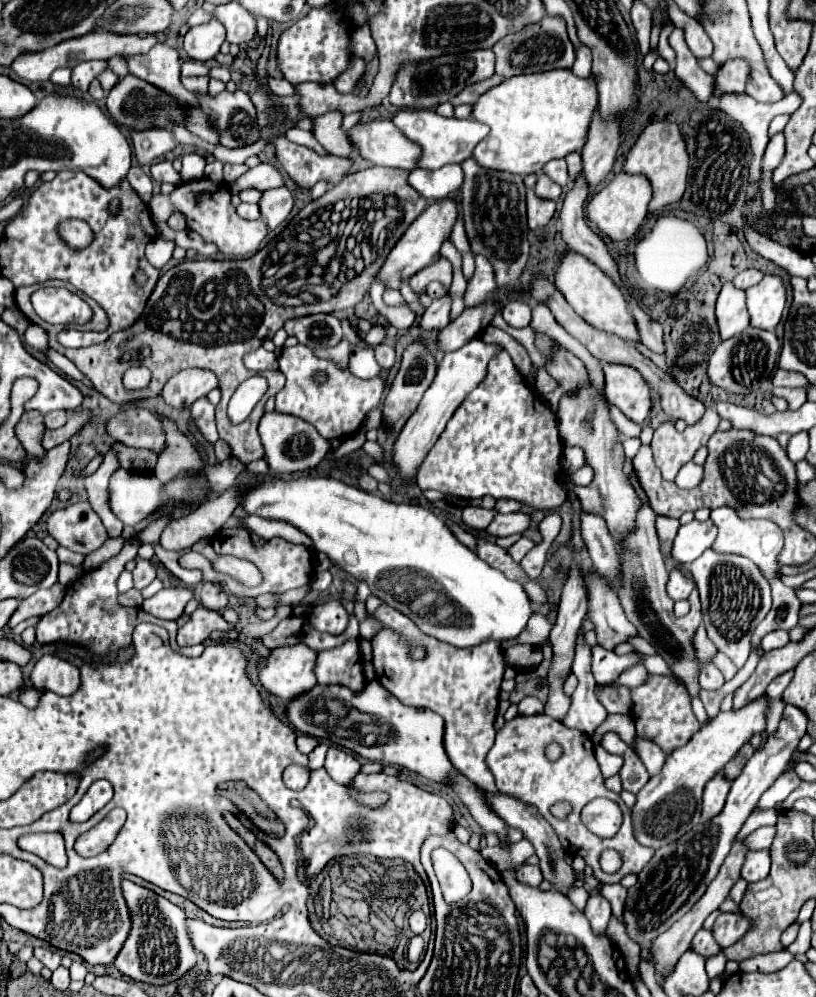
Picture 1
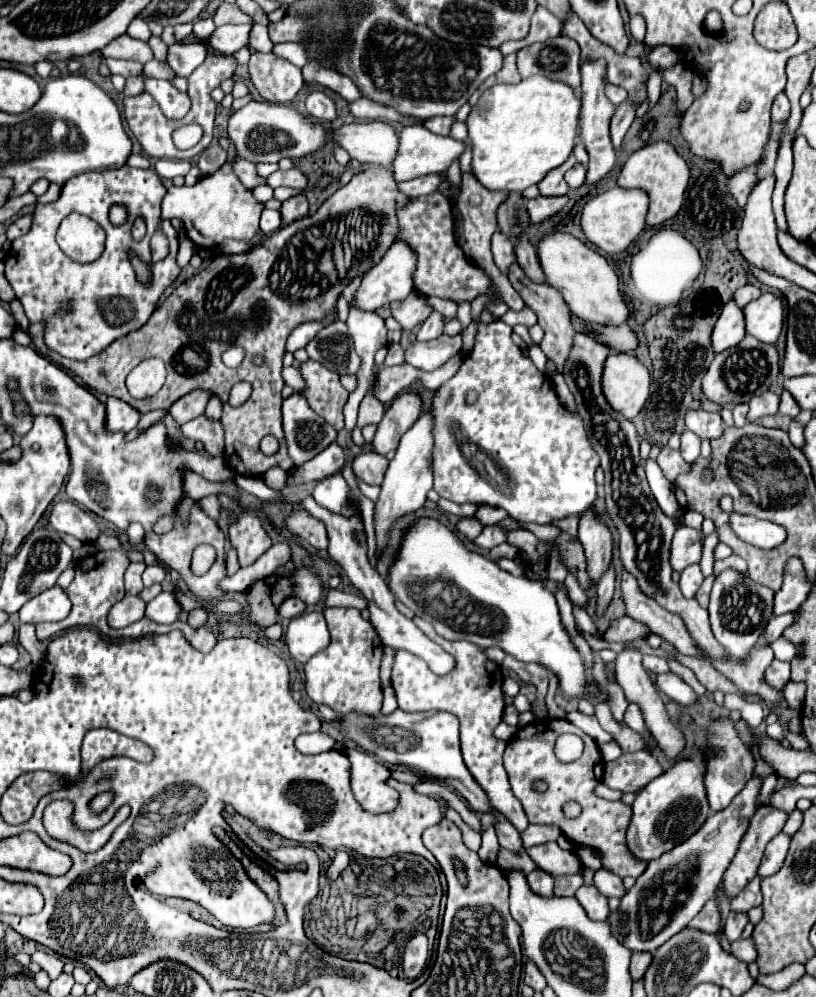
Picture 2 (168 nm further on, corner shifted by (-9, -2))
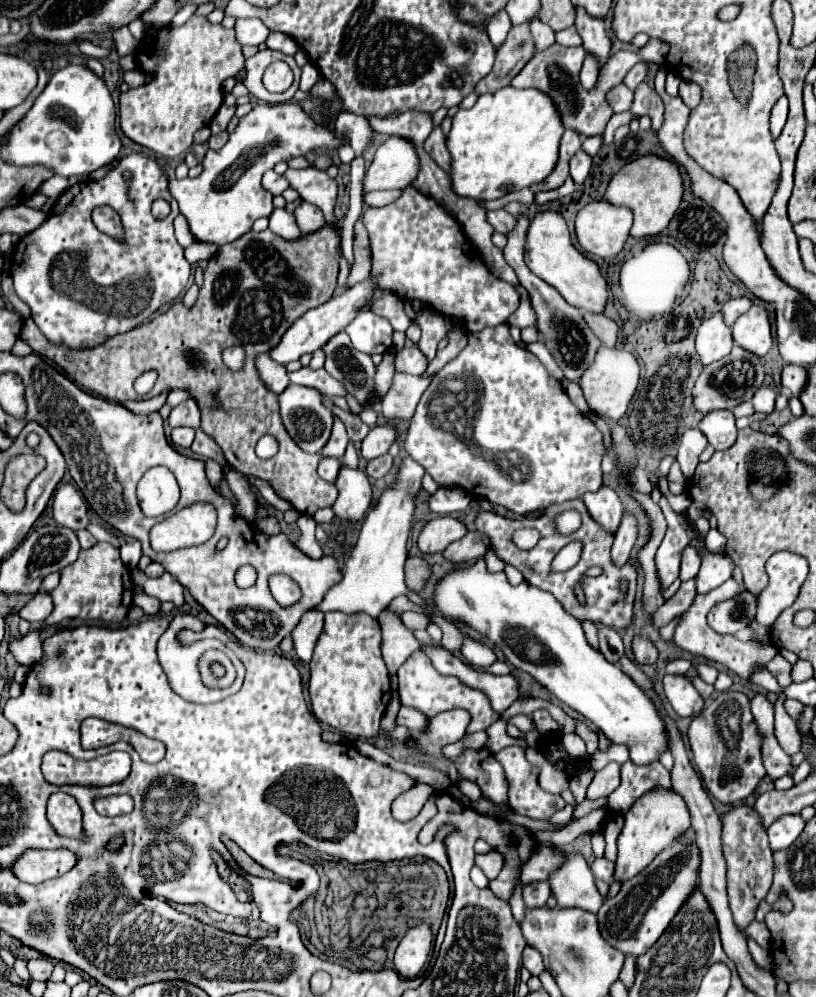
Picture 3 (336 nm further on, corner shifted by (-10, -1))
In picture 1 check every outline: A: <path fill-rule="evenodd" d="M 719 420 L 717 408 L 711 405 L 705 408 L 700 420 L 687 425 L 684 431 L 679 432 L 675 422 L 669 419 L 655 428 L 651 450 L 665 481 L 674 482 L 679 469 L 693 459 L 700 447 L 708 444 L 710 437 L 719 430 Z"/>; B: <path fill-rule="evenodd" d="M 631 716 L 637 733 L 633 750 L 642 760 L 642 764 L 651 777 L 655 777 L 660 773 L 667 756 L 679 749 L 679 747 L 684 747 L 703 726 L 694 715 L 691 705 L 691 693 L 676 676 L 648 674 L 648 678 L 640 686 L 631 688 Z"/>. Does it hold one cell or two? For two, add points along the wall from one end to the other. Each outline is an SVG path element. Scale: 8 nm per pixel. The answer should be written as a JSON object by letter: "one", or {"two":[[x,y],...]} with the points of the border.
{"A":"one","B":{"two":[[637,736],[653,742],[667,755]]}}

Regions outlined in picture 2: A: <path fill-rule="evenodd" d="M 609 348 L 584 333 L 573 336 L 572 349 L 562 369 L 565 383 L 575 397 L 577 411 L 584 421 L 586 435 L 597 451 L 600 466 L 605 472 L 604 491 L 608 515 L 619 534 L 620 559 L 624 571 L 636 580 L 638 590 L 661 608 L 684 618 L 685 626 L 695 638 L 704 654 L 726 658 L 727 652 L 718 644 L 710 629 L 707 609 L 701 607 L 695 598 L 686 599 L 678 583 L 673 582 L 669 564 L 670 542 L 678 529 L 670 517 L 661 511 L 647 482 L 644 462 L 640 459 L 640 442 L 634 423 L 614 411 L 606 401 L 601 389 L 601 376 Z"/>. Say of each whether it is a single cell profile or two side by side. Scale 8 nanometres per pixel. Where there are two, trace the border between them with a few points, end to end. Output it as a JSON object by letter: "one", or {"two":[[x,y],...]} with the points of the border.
{"A":"one"}

